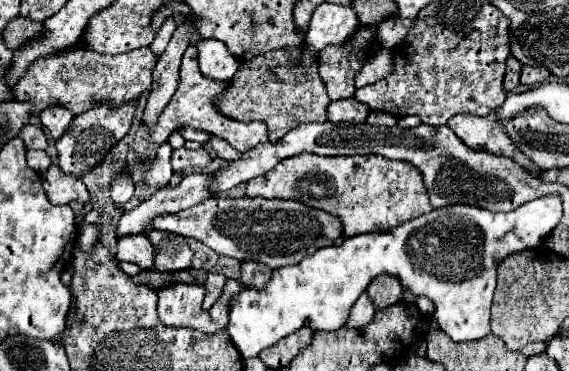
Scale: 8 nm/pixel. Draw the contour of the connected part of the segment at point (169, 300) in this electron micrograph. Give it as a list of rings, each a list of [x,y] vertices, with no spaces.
[[[227,279],[220,301],[210,311],[204,311],[202,309],[202,299],[204,299],[204,287],[202,285],[174,283],[174,285],[162,287],[158,291],[158,297],[160,297],[160,301],[158,301],[158,317],[166,327],[174,327],[174,329],[178,329],[178,327],[194,327],[194,329],[200,329],[200,331],[210,329],[210,333],[220,331],[228,323],[228,299],[234,293],[238,293],[238,289],[244,289],[244,285],[240,281]]]

